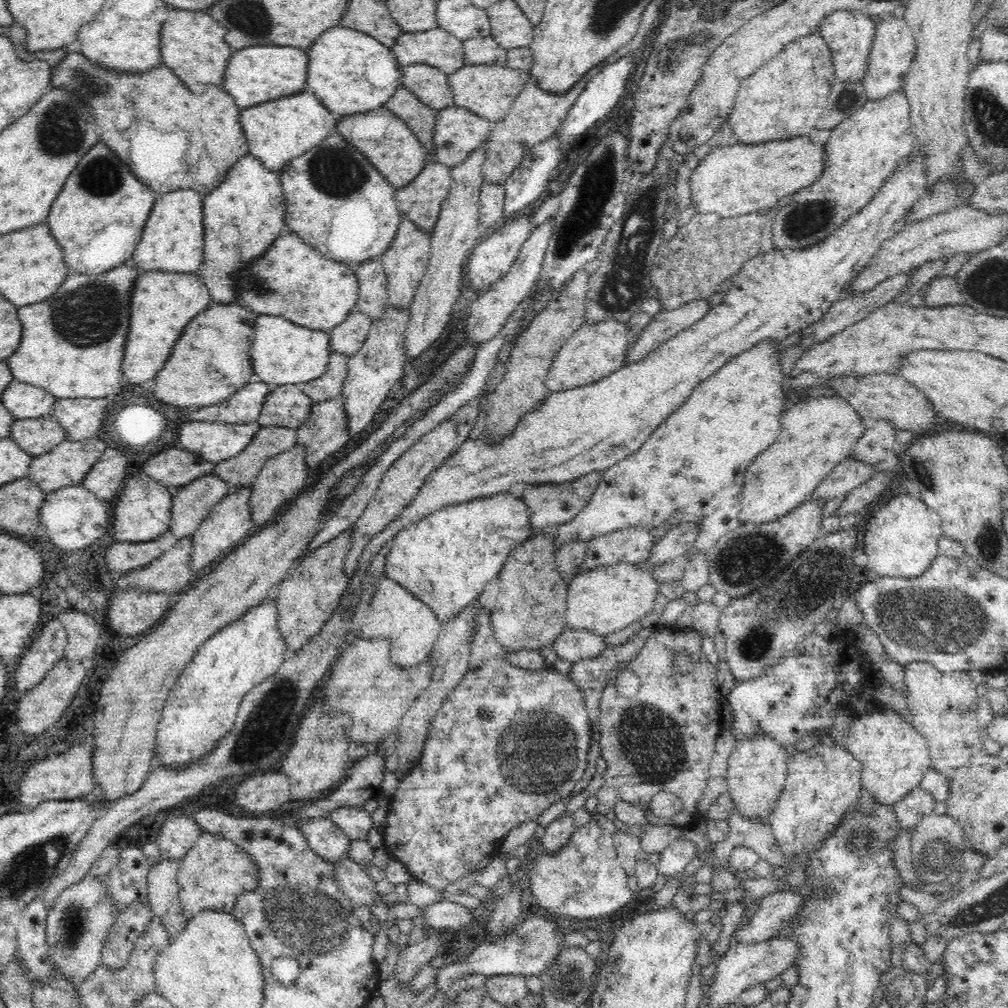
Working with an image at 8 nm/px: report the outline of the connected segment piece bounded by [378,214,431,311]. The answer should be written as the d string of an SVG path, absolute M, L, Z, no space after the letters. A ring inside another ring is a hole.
M404 214L400 216L400 226L396 230L396 238L388 246L388 250L385 250L384 254L380 254L378 258L387 274L389 304L395 306L396 310L410 310L414 296L416 296L416 288L420 286L420 278L424 276L424 272L428 268L430 242L430 235L420 230L420 227Z

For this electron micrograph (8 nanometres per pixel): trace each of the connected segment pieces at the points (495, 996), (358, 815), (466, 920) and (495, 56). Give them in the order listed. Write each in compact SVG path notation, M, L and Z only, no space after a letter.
M516 975L487 977L484 987L486 995L503 1007L514 1006L529 993L526 978Z
M340 806L330 812L328 818L336 823L351 840L364 840L374 828L372 815L357 806Z
M446 899L434 902L430 906L424 906L422 916L424 916L425 922L429 926L446 928L448 931L467 928L466 926L470 926L475 921L478 922L481 917L477 910L446 901Z
M492 35L466 39L462 41L462 47L464 47L466 64L506 65L506 56L509 50L502 48Z

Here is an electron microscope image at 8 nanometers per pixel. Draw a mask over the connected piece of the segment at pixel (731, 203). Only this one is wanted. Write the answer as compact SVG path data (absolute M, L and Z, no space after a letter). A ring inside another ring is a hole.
M808 136L762 144L722 146L712 151L692 171L688 182L691 202L698 214L715 214L720 218L735 218L758 210L771 209L781 198L796 194L820 178L826 166L825 145L816 146Z

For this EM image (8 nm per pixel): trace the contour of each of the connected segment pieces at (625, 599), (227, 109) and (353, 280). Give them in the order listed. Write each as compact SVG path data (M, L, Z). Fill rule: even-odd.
M620 563L597 567L568 580L567 610L565 620L568 628L594 632L607 636L617 633L642 616L654 611L661 584L652 574L636 564Z
M70 50L60 60L60 64L52 69L49 90L54 90L54 86L72 90L86 102L89 112L96 117L96 125L102 126L101 143L112 149L128 165L134 176L156 194L186 189L195 190L201 195L210 194L216 190L216 186L220 186L220 182L224 182L228 170L238 162L238 158L249 154L245 132L240 126L240 108L236 106L236 100L220 86L208 85L208 94L198 96L190 92L166 65L154 66L144 74L120 74L117 70L104 70L92 64L78 52L80 50Z
M282 234L260 260L253 260L238 272L238 300L234 303L259 315L284 317L294 324L326 332L344 322L358 302L360 285L351 266L325 257L296 234ZM292 290L298 290L298 296L288 296Z

